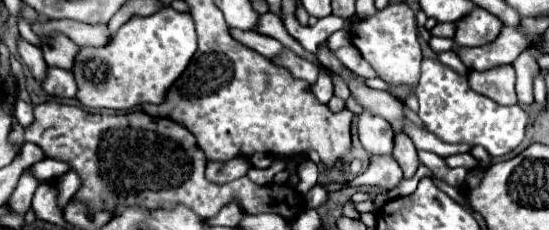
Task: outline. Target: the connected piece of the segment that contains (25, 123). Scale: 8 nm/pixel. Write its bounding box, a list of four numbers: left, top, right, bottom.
[16,99,34,129]

